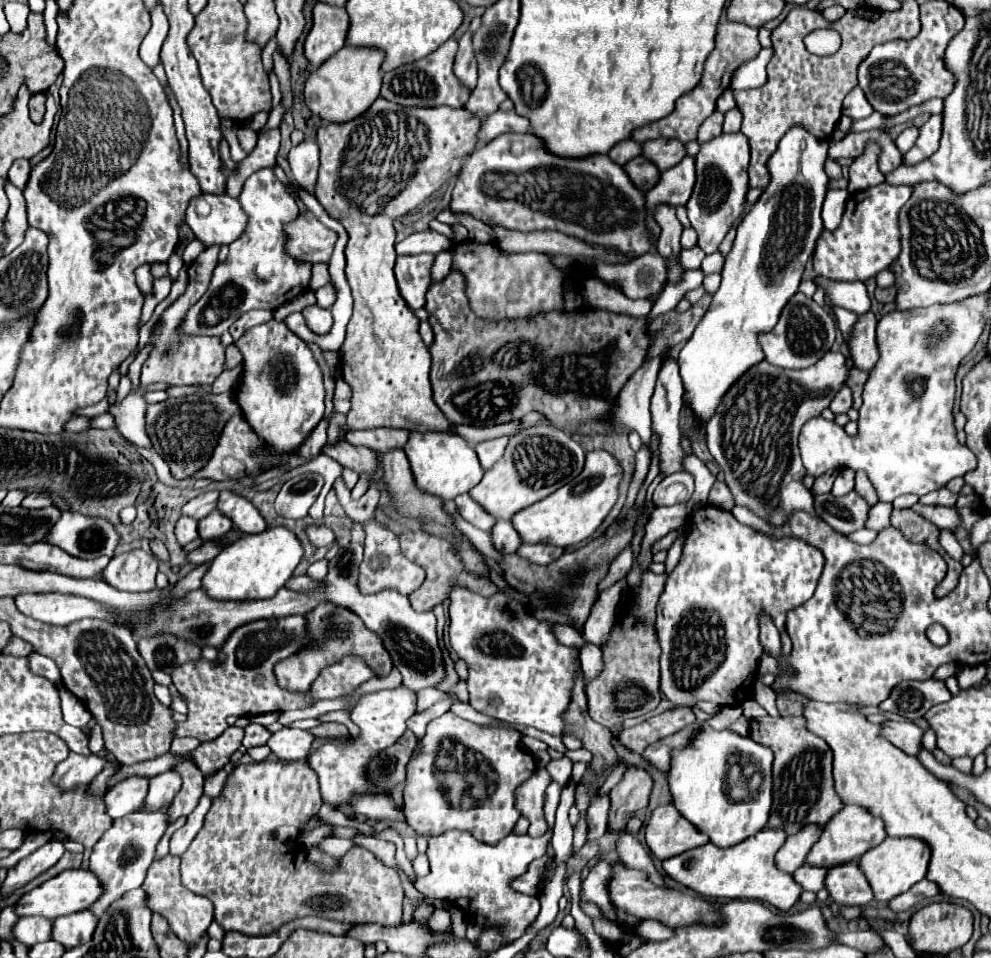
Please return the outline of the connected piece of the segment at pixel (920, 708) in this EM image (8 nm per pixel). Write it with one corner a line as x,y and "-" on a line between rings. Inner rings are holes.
939,679
927,681
903,681
895,685
891,695
879,705
881,711
901,715
909,721
923,717
933,705
945,703
951,699
949,689

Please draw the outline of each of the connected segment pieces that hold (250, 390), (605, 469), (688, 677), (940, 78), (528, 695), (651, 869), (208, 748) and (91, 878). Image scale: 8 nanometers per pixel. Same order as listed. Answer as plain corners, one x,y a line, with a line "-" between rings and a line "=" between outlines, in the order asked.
267,321
249,329
239,341
235,341
243,353
243,383
237,387
237,403
255,429
257,435
269,445
269,451
281,461
295,451
305,437
323,419
323,373
317,365
309,345
287,329
283,321
=
589,451
583,473
579,477
575,477
571,483
557,489
553,495
549,495
549,497
537,501
537,503
525,507
523,511
515,513
513,519
511,519
513,527
519,531
523,543
549,541
551,545
559,545
559,547
571,547
575,543
581,543
581,541
589,539
595,533
595,529
605,521
605,517
613,509
613,505
617,503
621,479
623,479
623,467
621,467
621,463
619,463
619,459
615,455
611,455
609,451
=
705,503
701,509
691,513
691,517
687,521
687,535
685,535
681,559
679,559
677,567
673,569
673,573
667,577
663,595
659,597
659,603
657,603
655,629
657,629
657,637
659,637
659,645
661,645
661,691
663,691
663,695
669,701
673,701
675,705
695,705
697,701
713,701
717,705
735,705
735,701
737,701
737,705
741,705
747,699
751,679
755,681
755,677
757,677
757,665
759,665
759,657
763,653
763,647
761,647
761,641
759,641
759,613
761,611
767,613
773,619
773,623
775,623
779,632
783,632
785,630
785,615
791,609
803,605
813,595
813,591
817,587
817,581
823,573
823,565
825,565
823,553
819,549
815,549
813,545
807,545
807,541
799,541
797,537
775,539
775,537
765,535
761,531
755,531
747,525
741,525
733,517
733,513
727,511
727,509
=
929,1
929,3
921,5
921,31
917,37
913,37
909,41
899,39
899,41
875,45
871,55
859,65
859,87
863,89
867,101
873,105
873,109
885,117
893,117
893,115
899,115
911,107
917,107
933,97
945,99
947,93
951,93
951,89
955,87
955,77
945,67
943,57
945,57
945,49
947,49
951,37
955,37
955,33
959,33
959,29
963,29
963,25
965,25
963,13
959,9
955,9
951,3
=
453,585
449,593
449,641
451,651
467,663
467,689
469,703
489,717
531,725
549,735
561,737
565,731
563,715
571,703
571,689
575,681
575,673
579,669
579,653
571,647
565,647
553,635
553,623
537,621
531,609
523,611
523,603
507,597
505,593
497,593
493,597
481,597
467,587
=
621,833
617,849
619,849
619,857
623,859
623,863
627,867
631,867
631,869
643,869
643,871
647,871
647,875
649,875
649,879
653,883
657,883
657,885
663,883
663,877
657,873
651,857
647,855
647,851
643,849
643,845
635,837
631,837
629,833
=
233,725
225,729
225,733
219,735
217,739
205,741
195,751
187,753
185,761
193,761
201,769
203,777
209,777
221,771
229,763
231,755
239,749
241,741
243,741
243,729
=
67,869
61,875
41,883
33,891
25,893
19,899
15,911
17,911
19,917
23,917
23,915
39,915
39,917
47,917
47,919
57,919
61,915
71,915
71,913
87,909
101,895
103,895
103,887
101,887
101,881
95,877
95,873
91,873
87,869

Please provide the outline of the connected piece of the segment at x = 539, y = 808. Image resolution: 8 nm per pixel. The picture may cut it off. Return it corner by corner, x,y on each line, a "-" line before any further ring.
537,769
535,775
517,789
517,809
531,821
531,837
541,837
547,831
547,823
543,817
543,795
547,783
551,783
551,775
547,773
547,769

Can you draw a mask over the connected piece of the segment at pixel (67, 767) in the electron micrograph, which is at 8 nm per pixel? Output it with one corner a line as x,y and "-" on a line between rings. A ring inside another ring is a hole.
71,753
65,761
61,761
55,769
53,783
59,785
61,789
73,789
77,785
91,783
105,767
105,759
97,755
77,755

